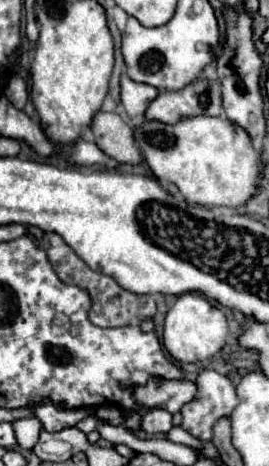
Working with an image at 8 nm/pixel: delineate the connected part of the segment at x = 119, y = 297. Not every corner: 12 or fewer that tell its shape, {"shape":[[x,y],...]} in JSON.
{"shape":[[44,233],[56,275],[90,293],[98,327],[140,325],[156,315],[152,295],[122,289],[92,271],[56,233]]}

